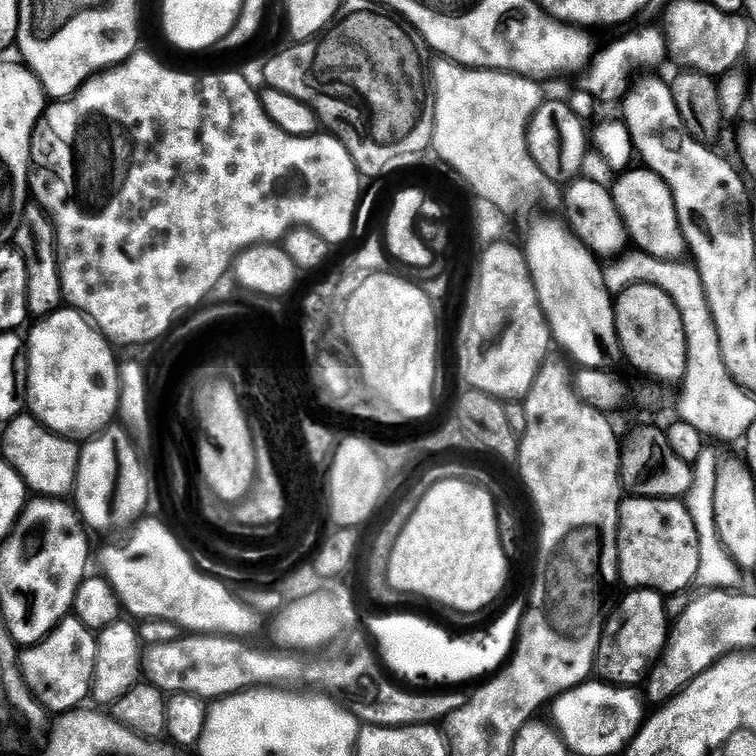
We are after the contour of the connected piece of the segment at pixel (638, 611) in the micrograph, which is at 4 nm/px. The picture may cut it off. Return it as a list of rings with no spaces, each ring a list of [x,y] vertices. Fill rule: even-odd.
[[[630,590],[625,594],[604,626],[596,670],[597,675],[609,675],[607,681],[614,686],[630,686],[630,672],[634,668],[649,669],[662,656],[670,635],[665,597],[654,591]],[[624,612],[628,612],[628,616],[624,616]],[[620,620],[624,620],[624,632],[620,632],[620,640],[612,644],[612,632],[616,632],[616,624],[620,624]],[[616,652],[620,652],[620,656],[616,656]]]

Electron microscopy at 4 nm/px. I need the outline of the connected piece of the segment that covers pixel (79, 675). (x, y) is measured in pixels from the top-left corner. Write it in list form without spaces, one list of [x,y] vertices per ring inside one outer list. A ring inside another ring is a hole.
[[[69,614],[45,640],[27,645],[21,651],[24,653],[19,653],[19,668],[26,686],[49,713],[71,712],[89,699],[96,669],[96,637],[93,629],[87,628],[75,614]]]

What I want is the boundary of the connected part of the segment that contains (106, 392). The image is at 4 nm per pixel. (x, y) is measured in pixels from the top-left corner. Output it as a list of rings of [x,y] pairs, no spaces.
[[[61,306],[56,312],[51,312],[50,315],[37,319],[37,324],[31,325],[32,333],[27,333],[26,336],[26,351],[28,353],[28,402],[27,407],[30,409],[31,415],[35,416],[40,423],[44,424],[52,432],[57,432],[59,436],[66,436],[69,438],[92,438],[97,434],[103,432],[117,419],[117,408],[119,406],[120,398],[120,364],[118,359],[112,351],[113,345],[109,342],[100,331],[97,330],[95,324],[84,316],[76,308],[71,306]]]

